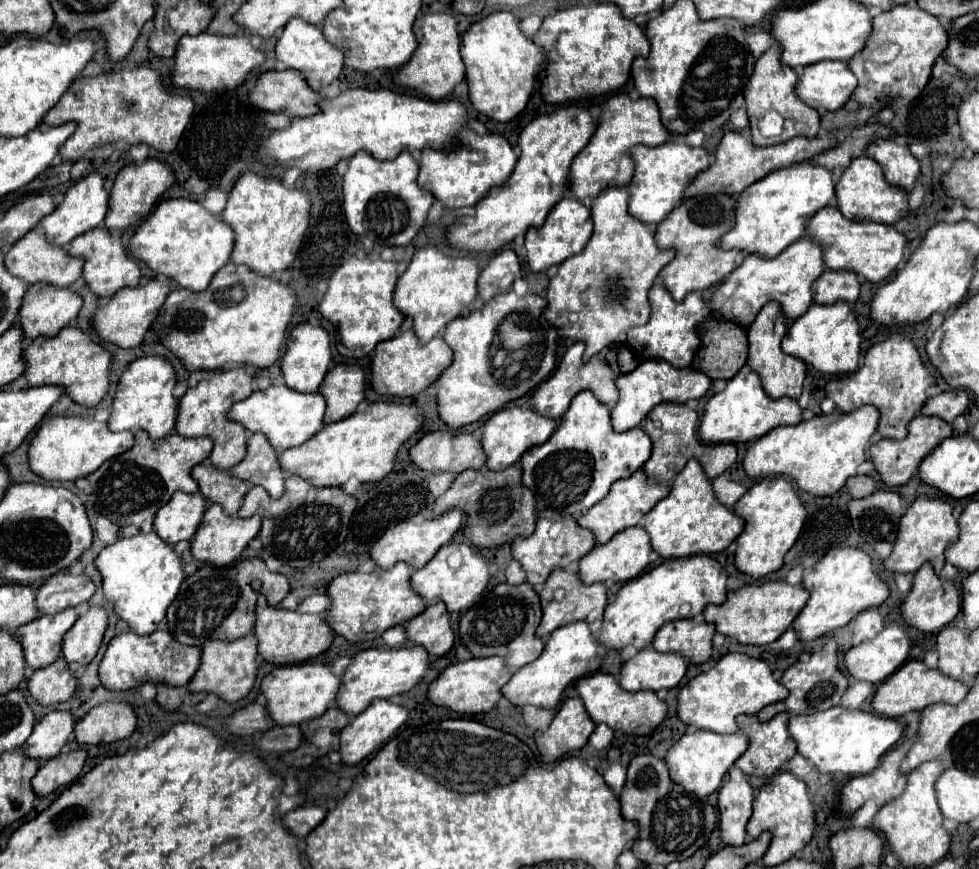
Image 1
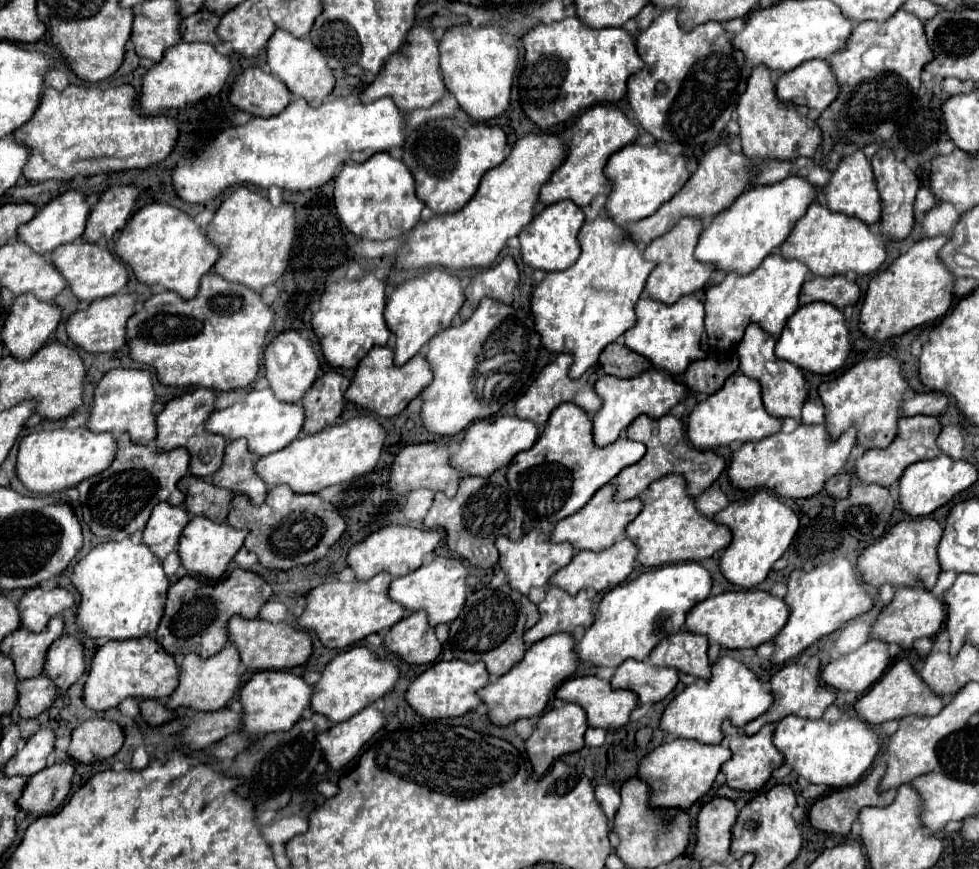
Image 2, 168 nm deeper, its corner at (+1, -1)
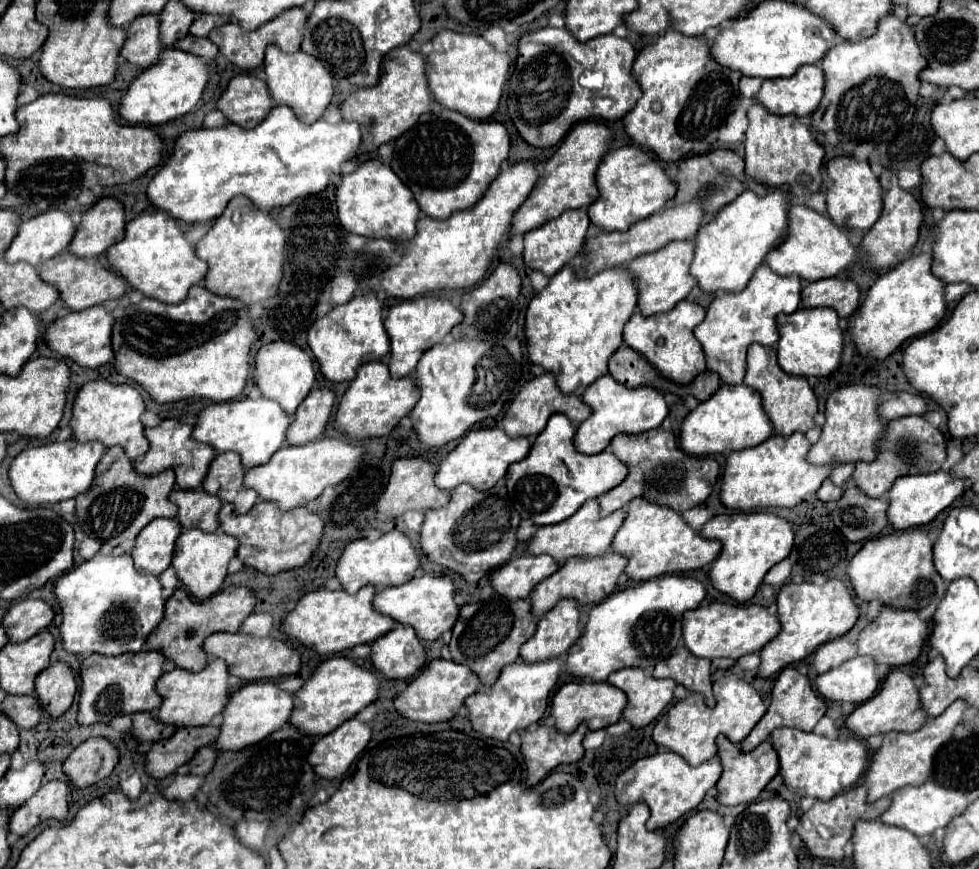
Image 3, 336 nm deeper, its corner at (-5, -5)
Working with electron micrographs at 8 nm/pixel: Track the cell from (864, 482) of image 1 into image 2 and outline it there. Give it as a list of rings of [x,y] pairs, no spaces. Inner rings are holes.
[[[838,473],[838,475],[834,475],[832,479],[826,481],[824,489],[826,489],[832,497],[836,497],[836,499],[844,499],[844,497],[848,495],[848,491],[850,491],[850,475],[848,475],[848,473]]]

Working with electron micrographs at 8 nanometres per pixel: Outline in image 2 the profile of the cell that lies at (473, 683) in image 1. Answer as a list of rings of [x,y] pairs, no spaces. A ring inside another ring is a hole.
[[[458,659],[438,661],[430,665],[422,675],[418,675],[406,689],[406,703],[426,719],[446,719],[460,717],[480,705],[476,691],[490,681],[484,663],[464,663]]]

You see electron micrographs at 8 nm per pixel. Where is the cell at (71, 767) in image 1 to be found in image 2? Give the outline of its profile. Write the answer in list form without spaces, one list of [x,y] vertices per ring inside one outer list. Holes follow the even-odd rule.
[[[54,763],[52,767],[42,769],[40,773],[32,775],[22,791],[22,797],[18,799],[18,807],[26,813],[52,813],[62,805],[70,791],[70,779],[74,775],[74,765],[72,763]]]

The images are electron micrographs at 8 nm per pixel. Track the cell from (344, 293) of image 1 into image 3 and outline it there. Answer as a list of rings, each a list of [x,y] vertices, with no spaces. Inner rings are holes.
[[[376,293],[356,295],[348,303],[336,305],[324,317],[316,319],[308,331],[308,345],[328,381],[352,381],[360,365],[384,359],[390,353],[390,339],[382,323],[382,303]]]

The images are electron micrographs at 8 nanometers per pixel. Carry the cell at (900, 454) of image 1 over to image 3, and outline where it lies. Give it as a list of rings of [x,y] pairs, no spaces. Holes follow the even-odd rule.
[[[900,417],[888,423],[886,437],[880,443],[878,457],[872,463],[856,463],[854,481],[860,491],[870,497],[886,497],[898,477],[932,473],[942,467],[946,459],[946,441],[940,429],[932,427],[924,417]]]

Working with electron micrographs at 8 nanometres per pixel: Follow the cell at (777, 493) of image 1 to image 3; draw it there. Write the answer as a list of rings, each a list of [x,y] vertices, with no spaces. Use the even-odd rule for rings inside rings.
[[[732,511],[714,515],[700,533],[708,539],[722,541],[722,553],[718,555],[718,559],[710,569],[710,581],[718,591],[730,595],[738,603],[746,603],[748,599],[754,597],[764,575],[776,563],[780,563],[790,555],[794,543],[794,531],[790,523],[766,511],[750,511],[750,513]]]

